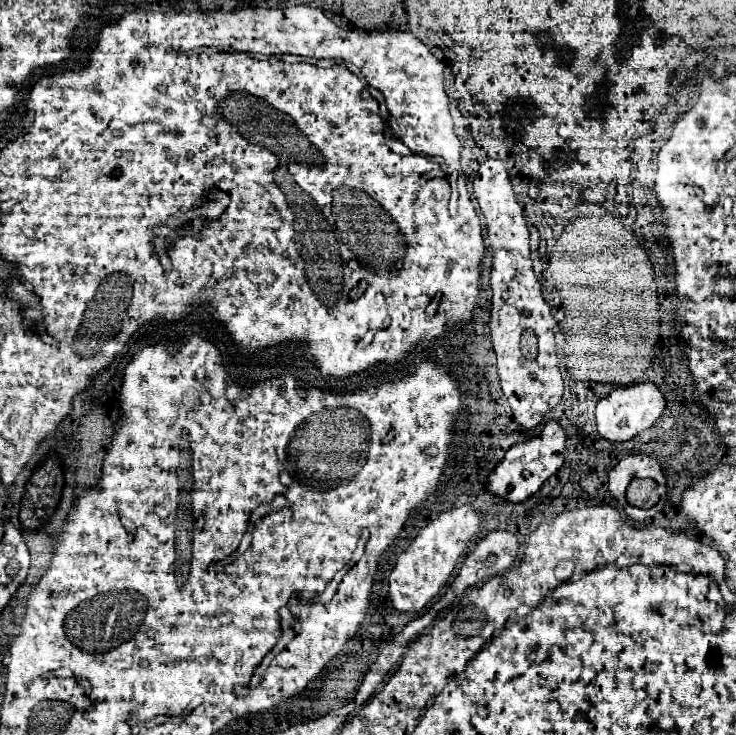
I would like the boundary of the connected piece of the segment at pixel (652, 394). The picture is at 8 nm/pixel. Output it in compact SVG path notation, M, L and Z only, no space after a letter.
M641 383L631 387L619 387L613 389L607 397L603 397L597 403L597 431L603 439L617 443L617 441L629 441L637 437L641 431L649 429L663 413L667 401L663 393L653 383Z

